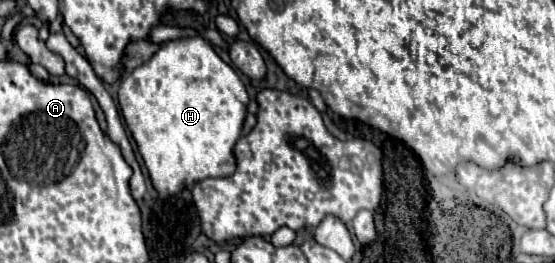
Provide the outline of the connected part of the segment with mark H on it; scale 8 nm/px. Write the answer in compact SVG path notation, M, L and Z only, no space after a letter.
M202 36L178 38L162 44L156 54L142 66L134 68L128 78L120 82L118 104L126 120L132 138L136 140L138 152L150 172L152 184L158 194L172 196L184 186L192 186L198 180L228 176L234 172L232 148L240 138L240 130L246 116L248 92L240 76L214 52L214 48Z

